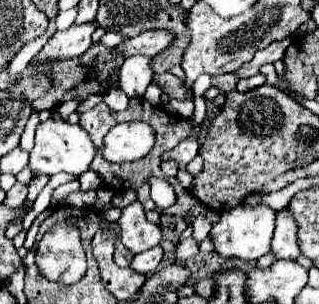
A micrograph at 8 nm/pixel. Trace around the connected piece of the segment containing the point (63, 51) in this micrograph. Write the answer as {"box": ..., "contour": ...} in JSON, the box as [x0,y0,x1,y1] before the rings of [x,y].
{"box":[36,21,96,61],"contour":[[[96,21],[70,25],[64,31],[56,31],[44,49],[36,55],[36,61],[56,61],[56,59],[72,59],[80,57],[92,43],[92,33],[96,31]]]}

